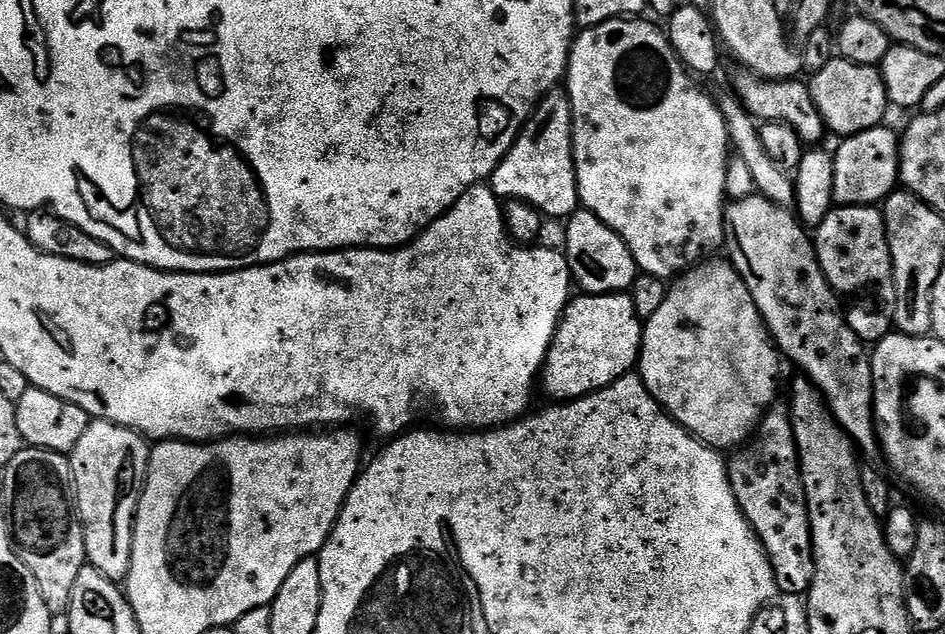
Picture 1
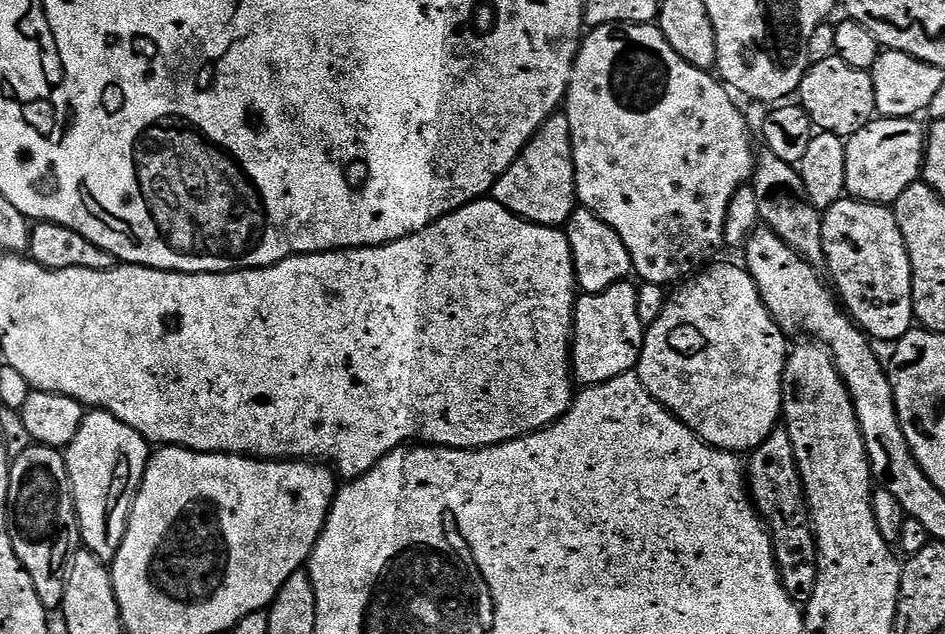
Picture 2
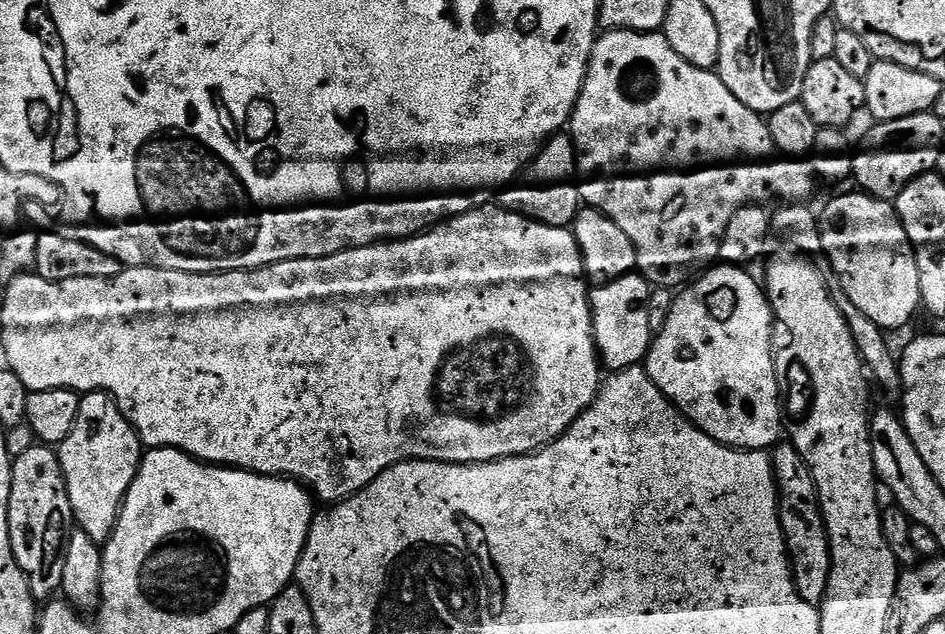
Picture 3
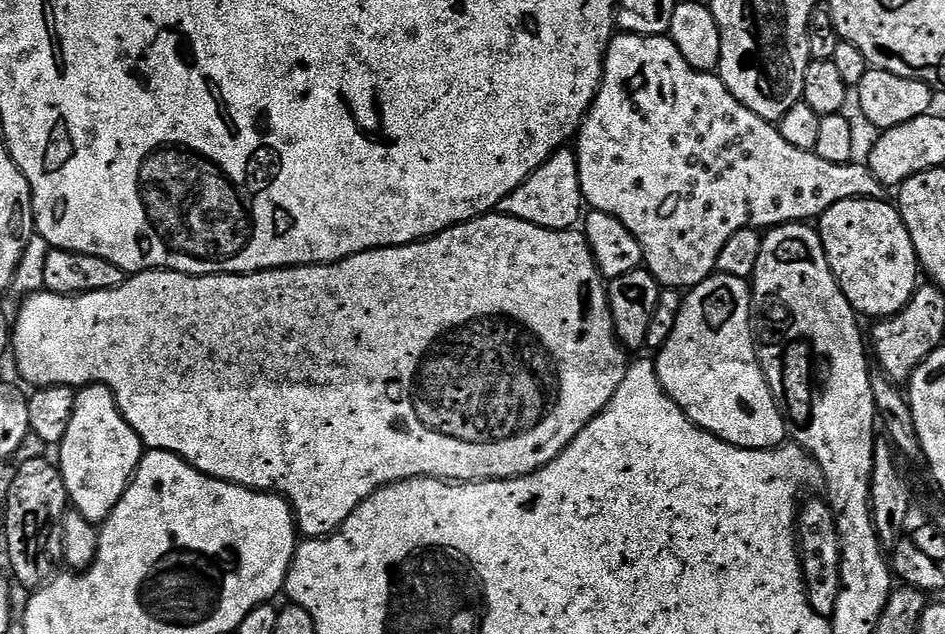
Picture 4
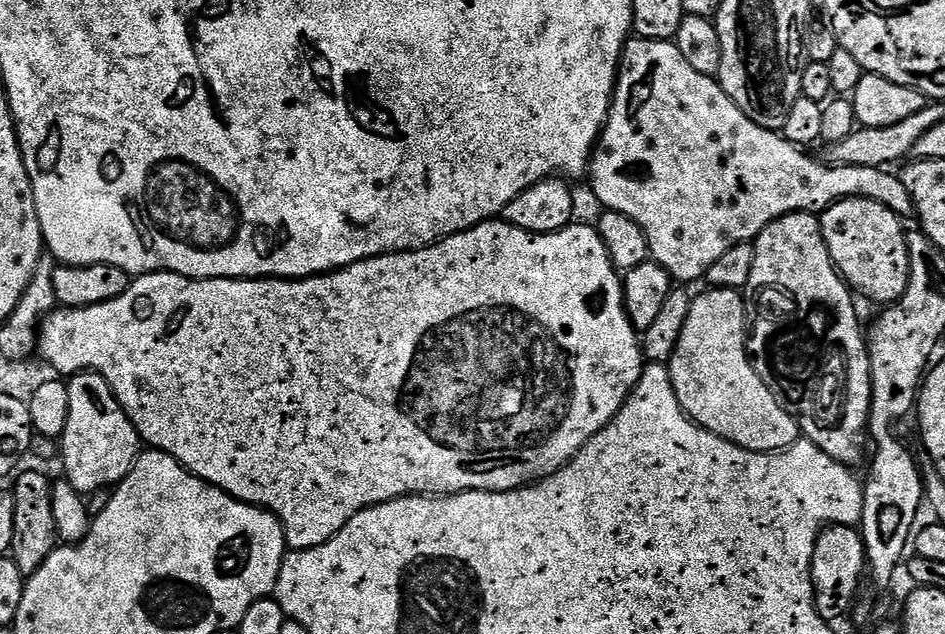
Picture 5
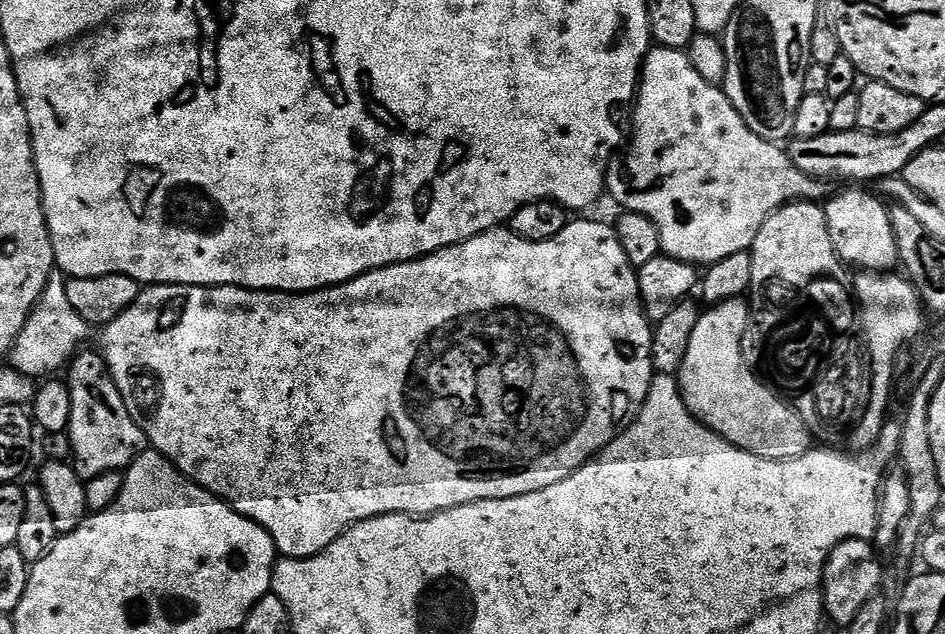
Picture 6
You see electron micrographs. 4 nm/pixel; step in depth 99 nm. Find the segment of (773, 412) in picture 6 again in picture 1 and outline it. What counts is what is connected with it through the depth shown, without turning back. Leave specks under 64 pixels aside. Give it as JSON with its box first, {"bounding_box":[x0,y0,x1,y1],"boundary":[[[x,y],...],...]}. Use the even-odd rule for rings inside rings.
{"bounding_box":[638,258,782,450],"boundary":[[[712,258],[707,262],[701,262],[687,269],[687,271],[665,291],[662,306],[658,306],[658,310],[654,310],[654,314],[643,321],[642,335],[640,338],[638,375],[644,384],[645,390],[656,399],[656,403],[659,404],[681,428],[685,428],[690,435],[695,436],[701,444],[707,444],[708,447],[717,450],[725,450],[724,448],[728,448],[727,450],[736,450],[755,433],[764,413],[767,412],[773,404],[777,403],[776,379],[780,376],[780,360],[782,361],[781,353],[776,347],[775,340],[772,339],[771,332],[768,331],[767,324],[765,324],[762,317],[760,317],[760,311],[754,302],[754,298],[750,294],[750,290],[746,286],[746,282],[736,273],[736,269],[732,267],[727,259]]]}

